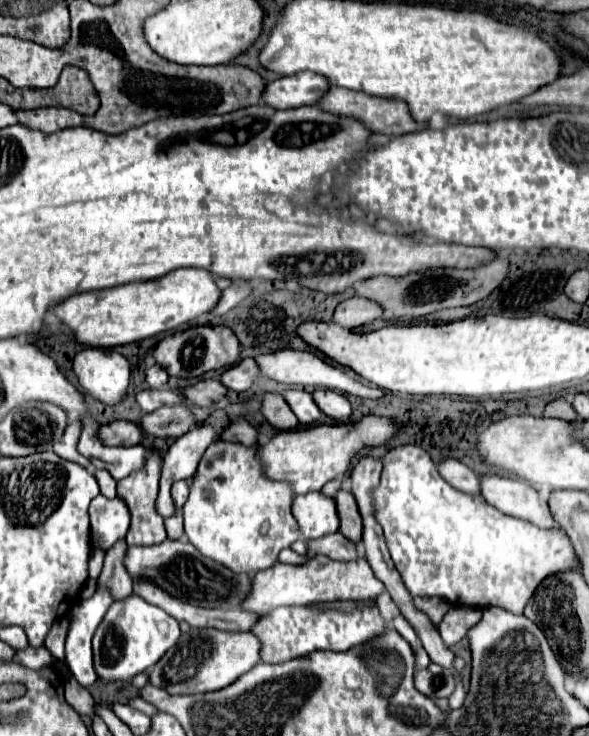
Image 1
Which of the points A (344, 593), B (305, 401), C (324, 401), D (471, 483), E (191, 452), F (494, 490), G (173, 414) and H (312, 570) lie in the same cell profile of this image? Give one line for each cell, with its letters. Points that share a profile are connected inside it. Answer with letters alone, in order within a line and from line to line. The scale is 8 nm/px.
A H
B
C
D
E
F
G

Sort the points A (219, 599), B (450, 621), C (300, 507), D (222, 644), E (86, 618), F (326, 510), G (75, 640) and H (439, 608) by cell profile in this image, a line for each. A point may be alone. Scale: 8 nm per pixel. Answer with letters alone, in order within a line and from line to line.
A
B
C F
D
E G
H

